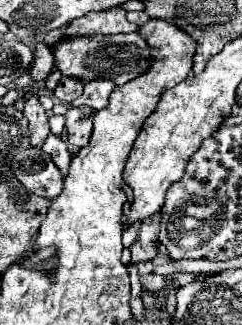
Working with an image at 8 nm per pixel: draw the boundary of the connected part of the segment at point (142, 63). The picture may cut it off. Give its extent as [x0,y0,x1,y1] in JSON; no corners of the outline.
[53,33,149,85]

